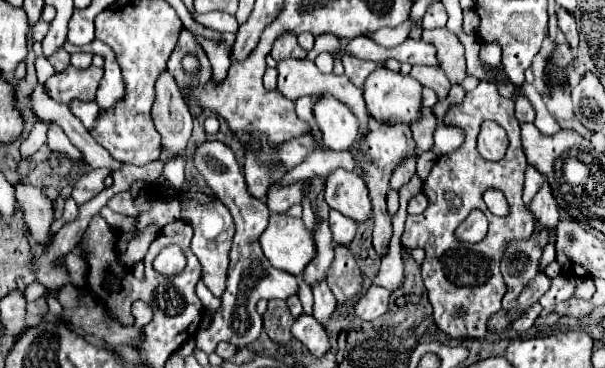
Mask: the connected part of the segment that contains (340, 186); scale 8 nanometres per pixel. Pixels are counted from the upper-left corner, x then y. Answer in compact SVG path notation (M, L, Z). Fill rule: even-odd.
M335 169L325 183L325 201L331 209L341 211L343 215L355 221L367 221L371 215L371 199L365 187L365 181L345 169Z

